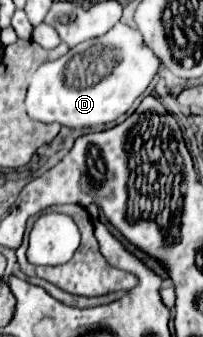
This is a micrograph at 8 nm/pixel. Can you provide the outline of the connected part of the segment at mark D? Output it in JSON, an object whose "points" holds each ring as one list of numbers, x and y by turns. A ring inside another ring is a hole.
{"points":[[117,24,107,34,77,44,59,60,41,64,27,90,27,114,75,130,111,124,147,90,159,72,159,64,161,60,143,44,135,28]]}

